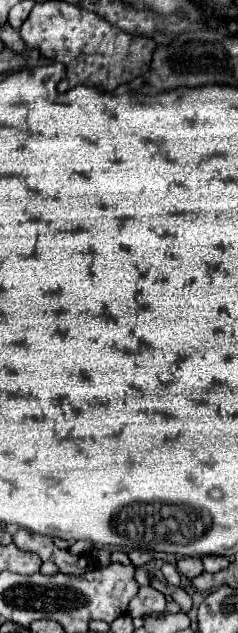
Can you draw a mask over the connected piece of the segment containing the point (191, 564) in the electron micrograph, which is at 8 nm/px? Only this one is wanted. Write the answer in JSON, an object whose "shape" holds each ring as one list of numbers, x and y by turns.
{"shape":[[193,556,193,558,183,558,177,562,177,570,181,574,185,574,187,578,195,578,203,572,203,564,201,564,201,558]]}

